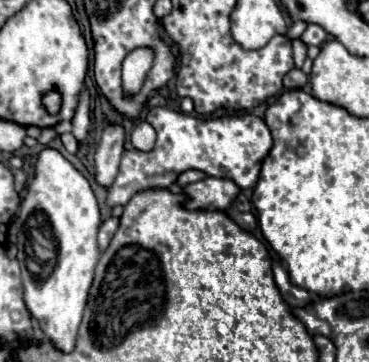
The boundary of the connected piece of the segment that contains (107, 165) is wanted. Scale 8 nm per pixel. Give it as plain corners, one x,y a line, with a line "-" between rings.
107,124
95,152
95,178
101,186
109,188
117,176
119,160
125,144
125,128
121,124

